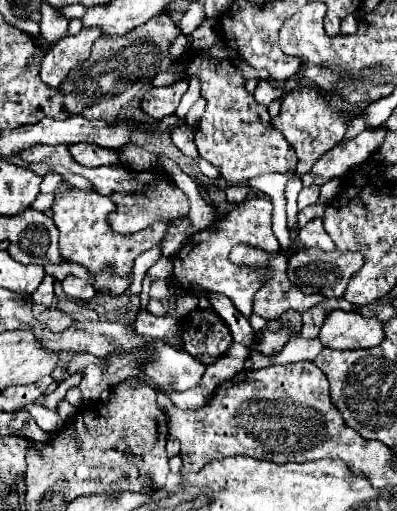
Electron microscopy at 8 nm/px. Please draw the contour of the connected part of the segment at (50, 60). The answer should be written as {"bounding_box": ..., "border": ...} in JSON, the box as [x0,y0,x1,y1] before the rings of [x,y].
{"bounding_box":[40,28,100,88],"border":[[[82,28],[80,34],[64,36],[62,40],[58,40],[58,44],[40,62],[40,78],[44,80],[44,84],[56,88],[66,78],[70,68],[90,56],[90,46],[98,36],[100,30]]]}

